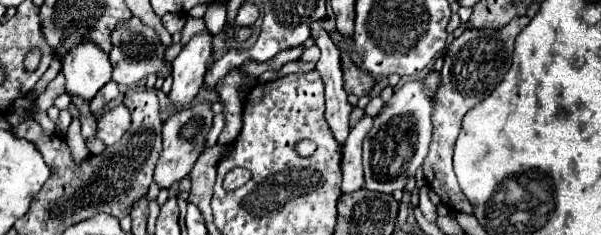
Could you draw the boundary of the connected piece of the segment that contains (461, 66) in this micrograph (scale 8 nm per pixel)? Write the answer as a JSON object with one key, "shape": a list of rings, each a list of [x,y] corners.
{"shape":[[[517,16],[513,18],[507,26],[501,30],[465,30],[459,38],[455,38],[447,52],[445,52],[445,62],[441,68],[441,86],[435,92],[435,108],[433,108],[433,138],[429,144],[427,160],[423,162],[427,186],[435,190],[435,194],[441,198],[441,202],[455,212],[467,212],[471,214],[473,206],[469,200],[463,196],[457,176],[453,172],[453,146],[461,130],[461,120],[463,116],[477,106],[481,100],[485,100],[497,84],[503,80],[505,72],[511,66],[513,58],[513,44],[517,34],[529,24],[527,16]]]}

